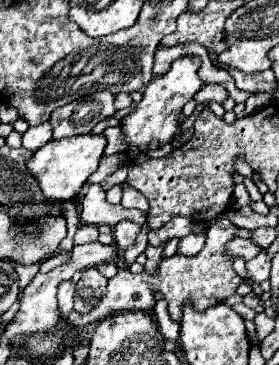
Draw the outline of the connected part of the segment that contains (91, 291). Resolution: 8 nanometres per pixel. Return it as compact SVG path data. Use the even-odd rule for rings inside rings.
M87 268L75 286L75 310L85 314L103 298L107 290L107 278L97 268Z

